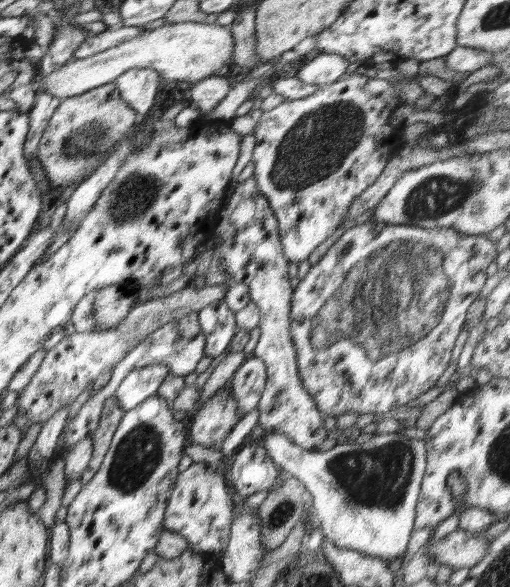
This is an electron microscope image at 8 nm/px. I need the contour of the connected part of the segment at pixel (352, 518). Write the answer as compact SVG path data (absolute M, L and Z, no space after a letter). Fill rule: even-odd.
M272 431L263 432L263 445L269 451L270 459L283 470L288 477L296 478L299 482L303 483L308 491L309 506L310 511L313 513L313 517L316 521L321 524L321 531L325 535L324 539L329 543L332 543L335 547L339 549L354 549L355 551L360 551L365 555L371 557L381 557L386 560L392 560L397 556L406 555L407 543L411 537L411 531L414 529L414 519L416 516L416 505L419 499L420 486L422 479L424 477L424 472L426 469L426 445L424 439L417 439L415 437L405 436L400 431L393 432L390 434L376 435L372 439L365 443L359 444L355 441L347 441L344 444L337 444L332 449L327 451L305 449L299 447L296 443L293 443L285 435L280 433L275 433L273 435Z

